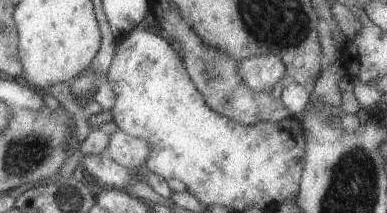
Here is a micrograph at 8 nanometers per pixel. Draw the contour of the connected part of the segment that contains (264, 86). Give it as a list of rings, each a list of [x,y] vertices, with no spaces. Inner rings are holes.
[[[277,55],[254,56],[238,60],[236,71],[252,91],[270,91],[274,83],[286,77],[285,65]]]

